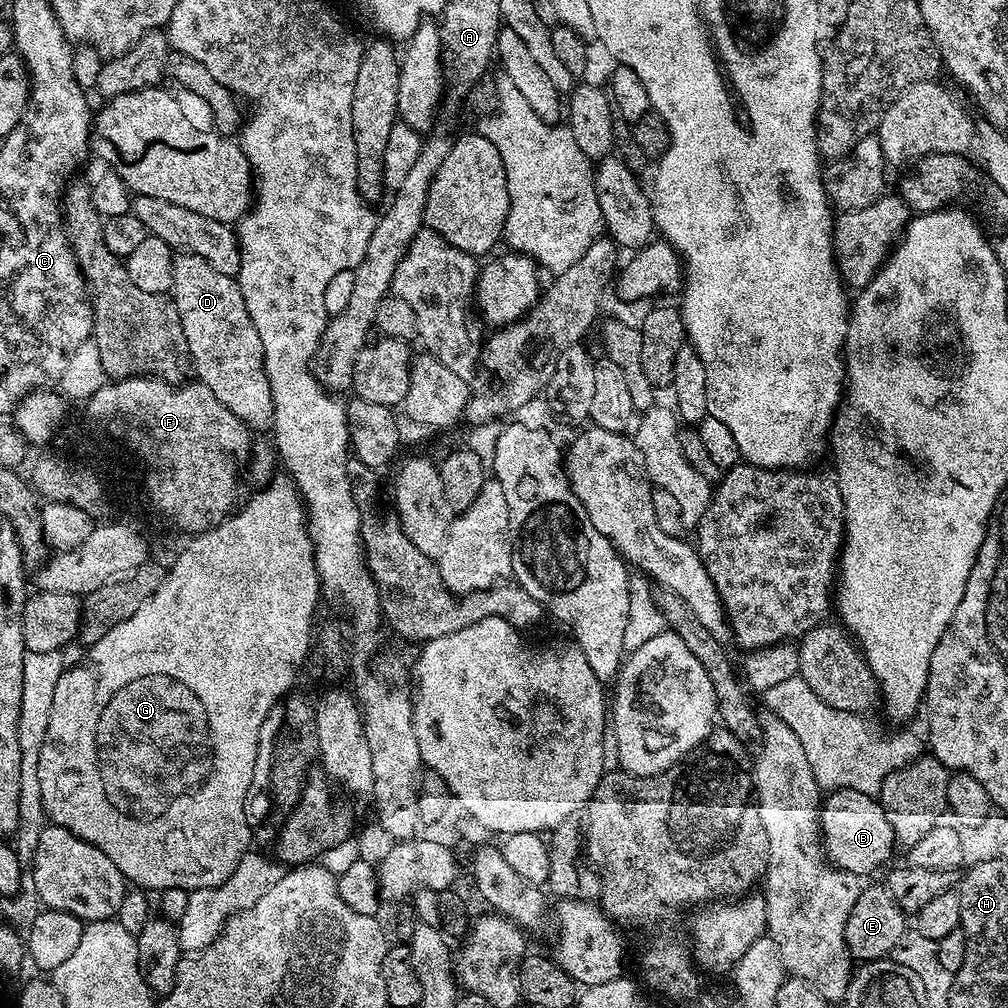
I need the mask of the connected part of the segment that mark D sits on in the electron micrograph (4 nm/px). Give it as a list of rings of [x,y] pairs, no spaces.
[[[185,251],[175,257],[172,265],[170,296],[176,302],[195,379],[205,384],[241,424],[249,429],[271,429],[272,395],[264,373],[262,340],[254,330],[254,322],[250,322],[239,283],[200,256]]]

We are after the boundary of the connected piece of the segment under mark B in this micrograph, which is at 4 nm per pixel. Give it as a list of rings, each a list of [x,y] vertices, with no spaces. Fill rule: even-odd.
[[[849,788],[829,791],[818,812],[824,855],[833,868],[867,878],[892,856],[896,844],[890,822],[876,796],[867,796]]]

